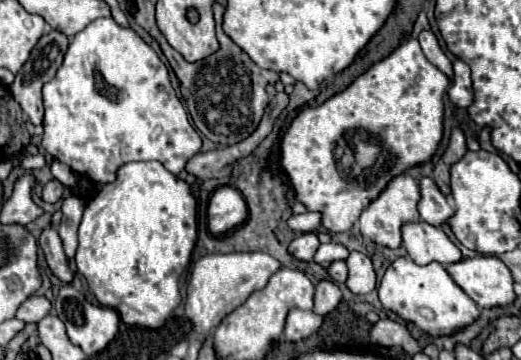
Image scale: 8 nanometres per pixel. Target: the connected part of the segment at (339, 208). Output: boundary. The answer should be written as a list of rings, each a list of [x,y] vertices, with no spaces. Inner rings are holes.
[[[410,37],[386,59],[374,63],[366,73],[362,73],[348,89],[318,107],[300,111],[282,137],[280,159],[280,167],[296,189],[296,199],[304,203],[308,211],[320,211],[322,225],[330,233],[352,229],[364,207],[390,181],[392,173],[404,173],[408,167],[424,163],[434,155],[442,139],[442,95],[448,85],[450,79],[426,59],[418,39]],[[342,133],[376,135],[378,145],[386,149],[388,161],[372,181],[349,181],[339,170],[334,157],[338,143],[344,141]]]

